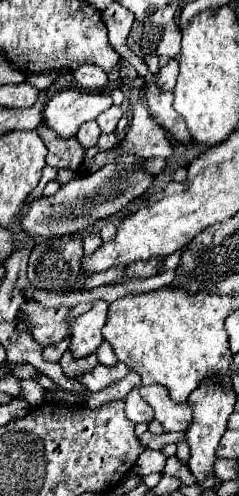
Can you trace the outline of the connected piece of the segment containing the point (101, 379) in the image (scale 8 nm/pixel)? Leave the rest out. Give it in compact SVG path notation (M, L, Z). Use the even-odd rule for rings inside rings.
M117 362L117 366L113 366L113 368L107 368L107 366L103 366L103 364L99 364L99 366L95 366L91 372L85 372L83 376L79 376L77 380L79 380L89 392L99 392L99 390L107 388L109 384L113 384L115 380L127 376L127 372L131 372L131 370L127 370L127 366L123 366L123 362Z

